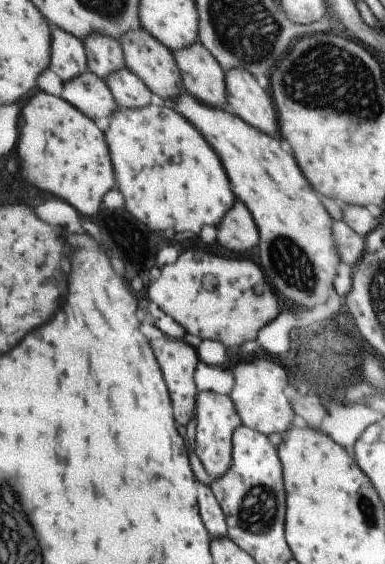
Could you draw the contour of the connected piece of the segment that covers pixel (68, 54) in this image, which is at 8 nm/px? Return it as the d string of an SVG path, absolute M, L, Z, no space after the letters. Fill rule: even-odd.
M52 25L52 37L50 69L54 70L65 83L89 71L86 48L80 38L57 25Z

